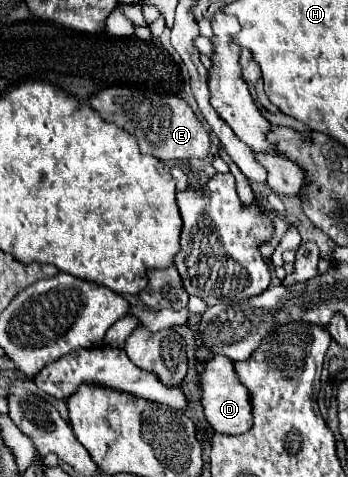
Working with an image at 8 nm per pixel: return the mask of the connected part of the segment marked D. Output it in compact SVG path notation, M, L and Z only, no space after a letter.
M215 355L205 365L205 371L199 375L199 383L203 389L201 405L205 411L205 417L217 433L241 435L253 427L253 403L251 403L249 389L239 381L237 371L235 371L235 363L229 357Z

